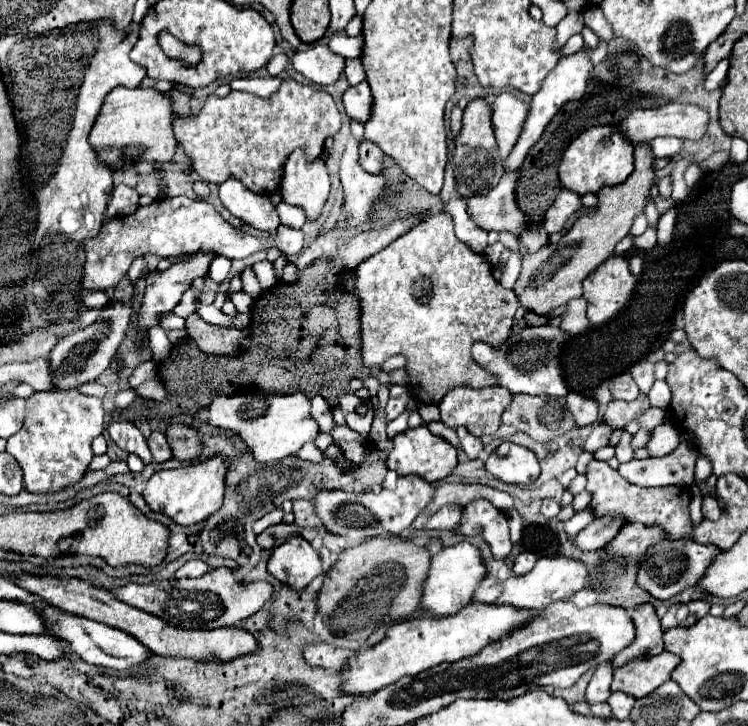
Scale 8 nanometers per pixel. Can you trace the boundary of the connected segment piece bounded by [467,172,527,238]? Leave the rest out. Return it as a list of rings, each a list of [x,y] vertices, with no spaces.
[[[519,172],[505,174],[501,182],[487,194],[467,200],[467,210],[473,222],[483,230],[491,232],[511,232],[513,236],[521,236],[525,228],[525,216],[515,202],[515,186]]]

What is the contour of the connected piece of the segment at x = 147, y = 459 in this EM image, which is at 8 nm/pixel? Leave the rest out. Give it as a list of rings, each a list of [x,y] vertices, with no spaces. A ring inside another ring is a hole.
[[[111,422],[109,428],[107,428],[111,440],[121,448],[121,450],[127,450],[127,452],[133,452],[137,454],[145,464],[151,464],[153,462],[153,456],[151,456],[151,450],[143,438],[139,428],[131,422]]]

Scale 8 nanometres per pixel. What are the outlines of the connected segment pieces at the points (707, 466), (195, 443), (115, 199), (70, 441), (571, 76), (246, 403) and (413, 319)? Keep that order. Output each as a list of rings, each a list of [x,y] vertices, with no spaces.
[[[701,454],[697,460],[697,468],[695,468],[695,480],[705,480],[711,474],[713,474],[713,464],[705,454]]]
[[[183,424],[169,426],[165,434],[169,438],[169,444],[177,460],[195,460],[201,456],[203,438],[191,426],[183,426]]]
[[[117,186],[111,194],[111,202],[107,206],[107,218],[129,216],[139,208],[139,194],[135,188]]]
[[[79,390],[69,392],[35,392],[27,400],[27,418],[23,428],[7,440],[7,452],[23,470],[27,492],[49,494],[75,486],[93,460],[91,440],[103,432],[105,410],[99,398],[83,396]]]
[[[581,50],[569,58],[563,58],[549,74],[547,78],[543,80],[541,84],[541,90],[531,96],[531,102],[529,102],[529,114],[527,114],[527,120],[523,124],[523,130],[519,134],[519,140],[515,144],[515,148],[509,152],[509,156],[503,160],[505,164],[505,172],[513,172],[513,170],[519,170],[523,166],[523,160],[527,156],[527,152],[531,150],[531,146],[541,138],[545,126],[551,122],[551,118],[559,112],[559,108],[569,102],[569,100],[579,100],[583,94],[585,94],[585,88],[587,88],[587,80],[589,80],[589,74],[591,74],[593,66],[589,62],[589,56],[587,56],[587,50]]]
[[[303,392],[295,394],[251,394],[251,396],[217,396],[209,404],[207,422],[241,436],[257,462],[279,460],[297,452],[305,442],[319,434],[317,422],[309,418],[311,402]]]
[[[439,212],[429,216],[407,234],[393,240],[387,248],[367,258],[355,270],[355,276],[355,294],[361,300],[361,350],[365,366],[381,366],[389,356],[403,354],[407,358],[407,384],[423,394],[415,398],[425,404],[439,404],[441,398],[457,386],[485,388],[499,384],[493,374],[473,360],[471,346],[475,342],[485,342],[493,348],[499,348],[511,334],[519,300],[513,290],[505,290],[495,282],[493,268],[485,262],[485,258],[469,250],[469,246],[455,236],[449,214]]]

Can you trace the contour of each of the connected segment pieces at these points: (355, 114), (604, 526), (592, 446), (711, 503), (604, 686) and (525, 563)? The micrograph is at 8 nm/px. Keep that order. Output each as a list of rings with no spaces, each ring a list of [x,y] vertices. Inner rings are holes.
[[[366,80],[347,89],[342,99],[351,120],[365,122],[365,118],[369,118],[369,110],[373,106],[373,96],[371,96],[371,89]]]
[[[597,518],[585,530],[581,530],[573,542],[583,552],[595,552],[603,548],[605,542],[609,542],[609,538],[613,538],[613,534],[617,534],[623,526],[625,522],[621,522],[621,518]]]
[[[605,422],[595,424],[593,432],[589,434],[589,438],[587,438],[587,442],[585,442],[583,448],[587,452],[595,452],[595,450],[599,450],[599,448],[603,448],[603,446],[609,444],[609,436],[611,436],[611,428],[607,428]]]
[[[713,496],[703,498],[703,508],[701,510],[703,510],[703,516],[707,520],[715,520],[717,516],[721,516],[721,508],[719,508],[719,504],[717,504],[717,500]]]
[[[611,662],[599,664],[599,666],[597,666],[597,672],[595,672],[595,676],[593,676],[593,680],[589,682],[587,692],[585,692],[587,704],[605,702],[605,700],[609,698],[609,694],[611,694],[611,690],[609,690],[611,678],[613,678],[613,666],[611,666]]]
[[[523,550],[523,552],[517,556],[517,560],[515,560],[513,572],[515,572],[517,576],[523,576],[525,572],[529,572],[529,570],[535,566],[535,562],[537,562],[537,556],[531,554],[531,552],[525,552],[525,550]]]

